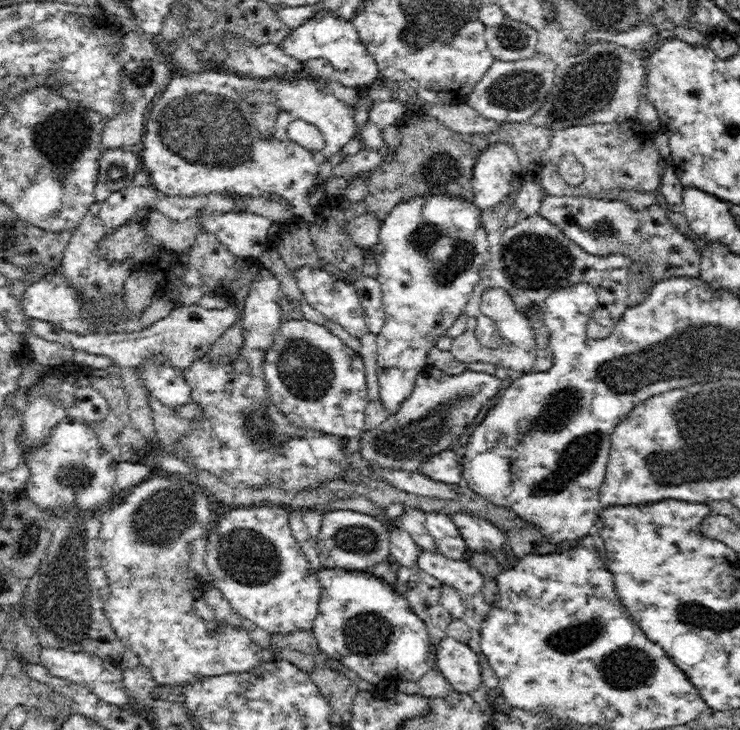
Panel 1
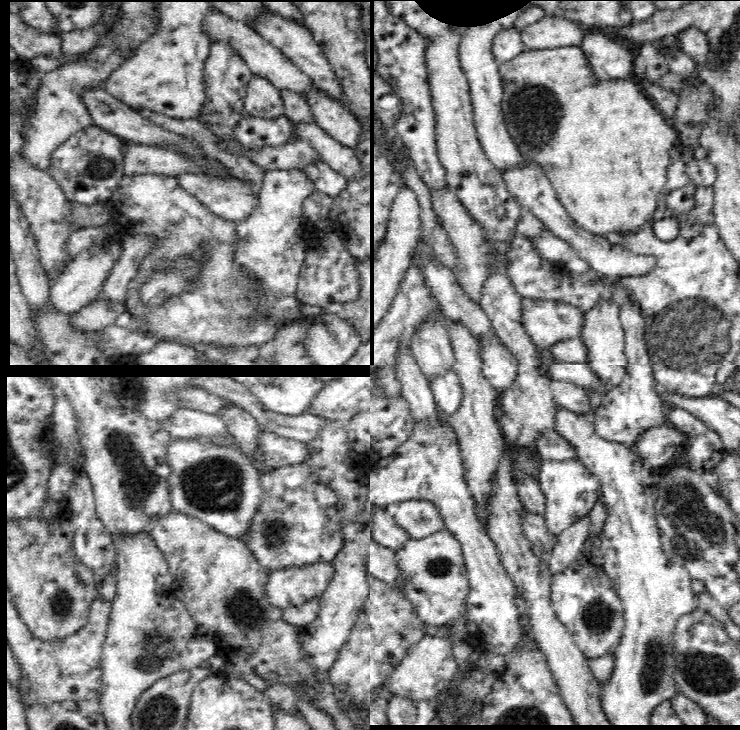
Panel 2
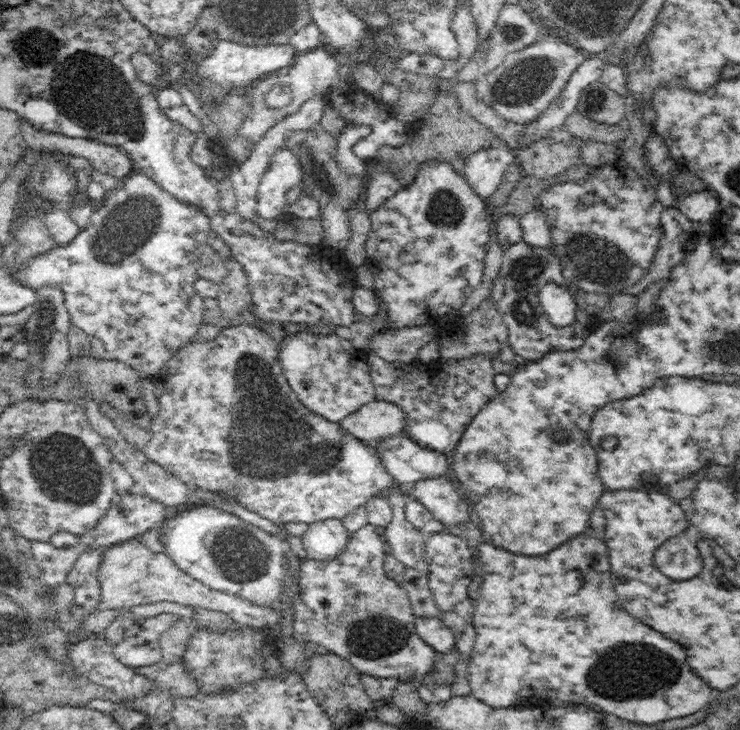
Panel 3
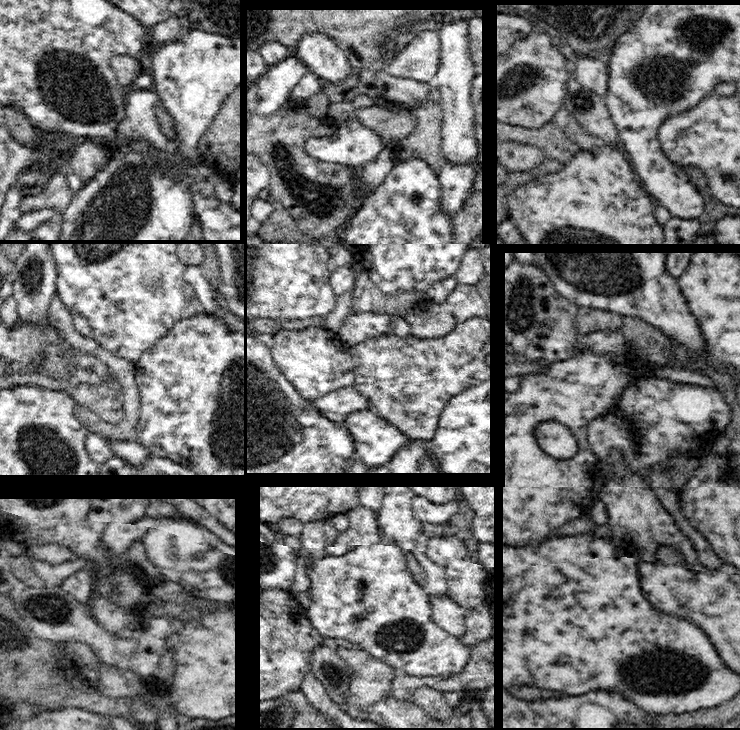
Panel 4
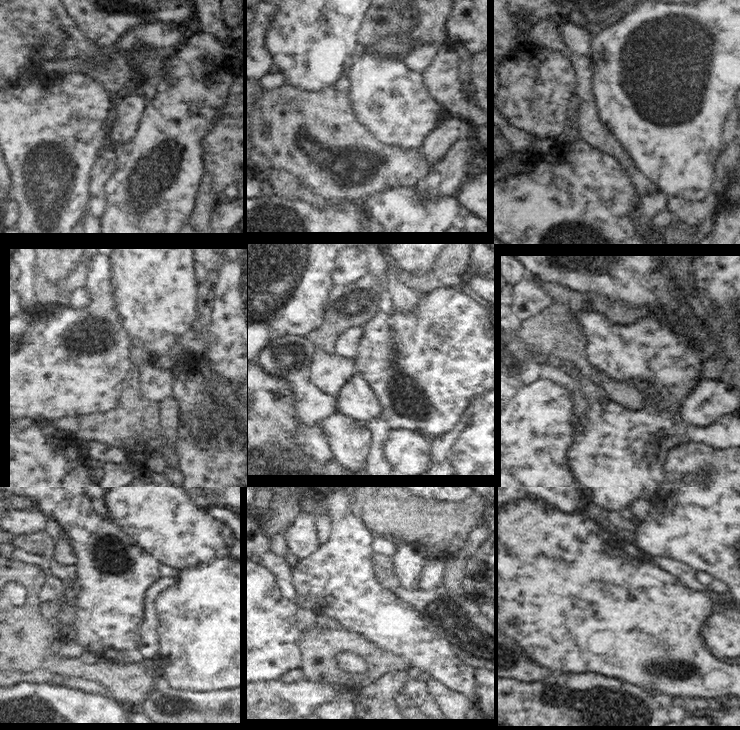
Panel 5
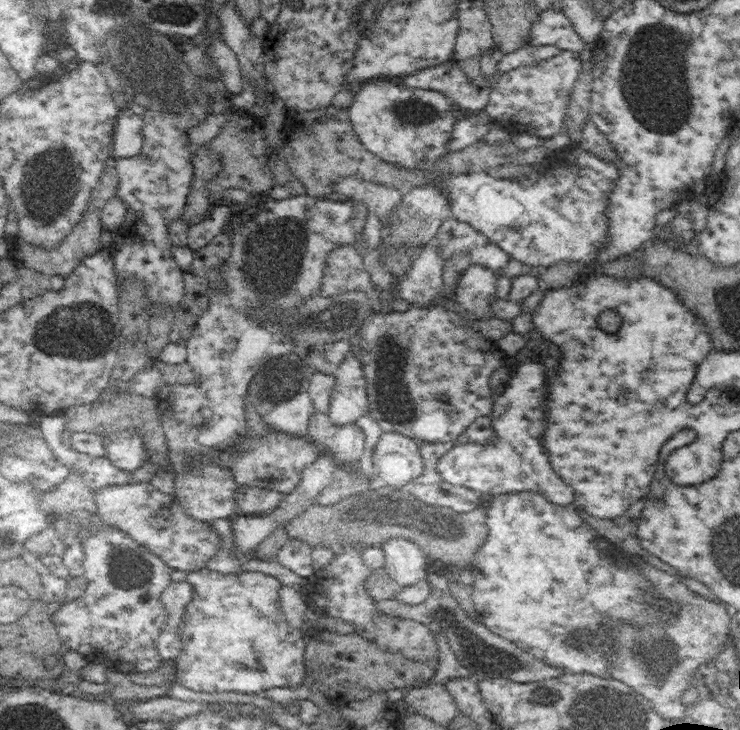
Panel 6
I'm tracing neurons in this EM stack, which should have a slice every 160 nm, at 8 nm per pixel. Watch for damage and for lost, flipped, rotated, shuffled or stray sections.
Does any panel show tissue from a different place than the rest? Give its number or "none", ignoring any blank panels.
2

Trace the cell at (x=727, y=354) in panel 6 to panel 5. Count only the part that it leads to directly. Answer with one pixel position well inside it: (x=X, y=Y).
(x=710, y=400)

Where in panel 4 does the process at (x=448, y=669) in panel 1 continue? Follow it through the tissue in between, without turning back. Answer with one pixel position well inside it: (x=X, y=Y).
(x=448, y=614)

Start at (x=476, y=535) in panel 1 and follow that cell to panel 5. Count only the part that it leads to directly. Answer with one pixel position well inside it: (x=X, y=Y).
(x=407, y=452)

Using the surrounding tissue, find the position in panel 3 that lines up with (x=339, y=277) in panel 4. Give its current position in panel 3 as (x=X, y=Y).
(x=354, y=292)

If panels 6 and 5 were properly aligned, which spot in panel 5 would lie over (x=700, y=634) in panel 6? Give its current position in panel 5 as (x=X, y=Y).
(x=705, y=630)

